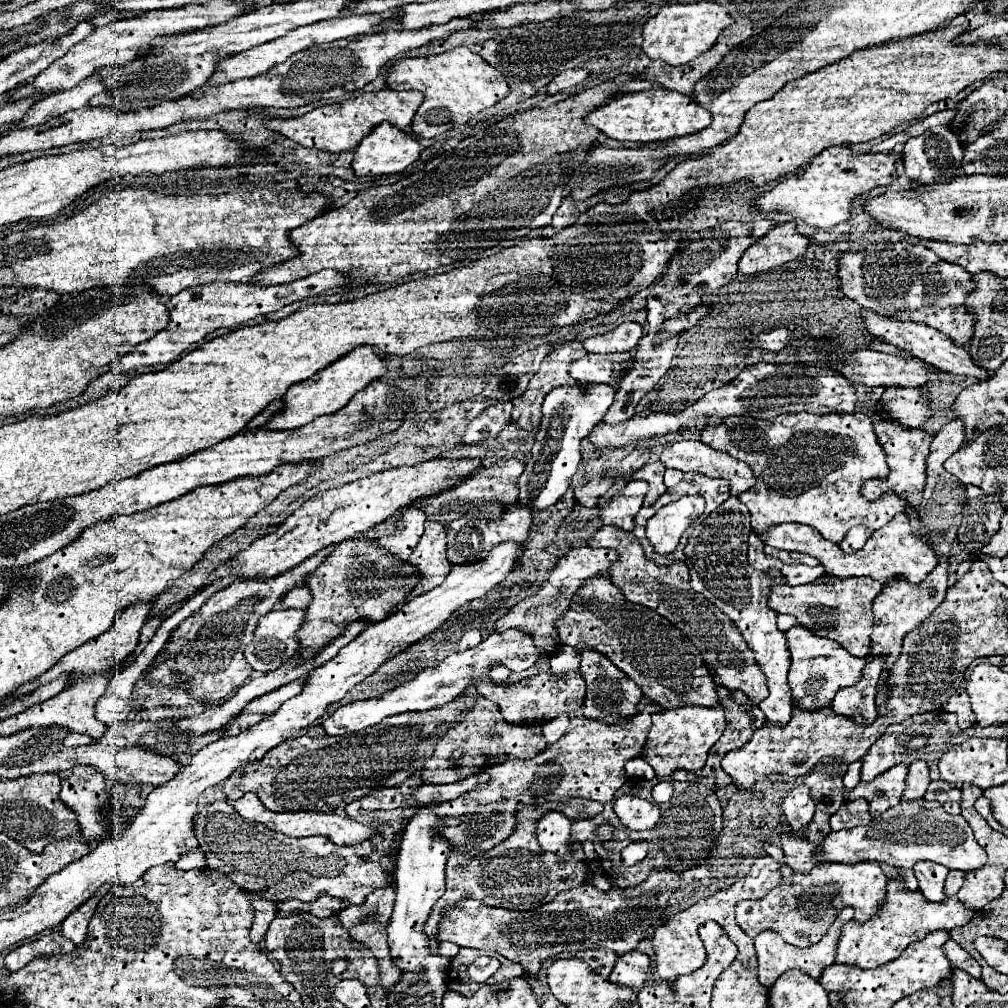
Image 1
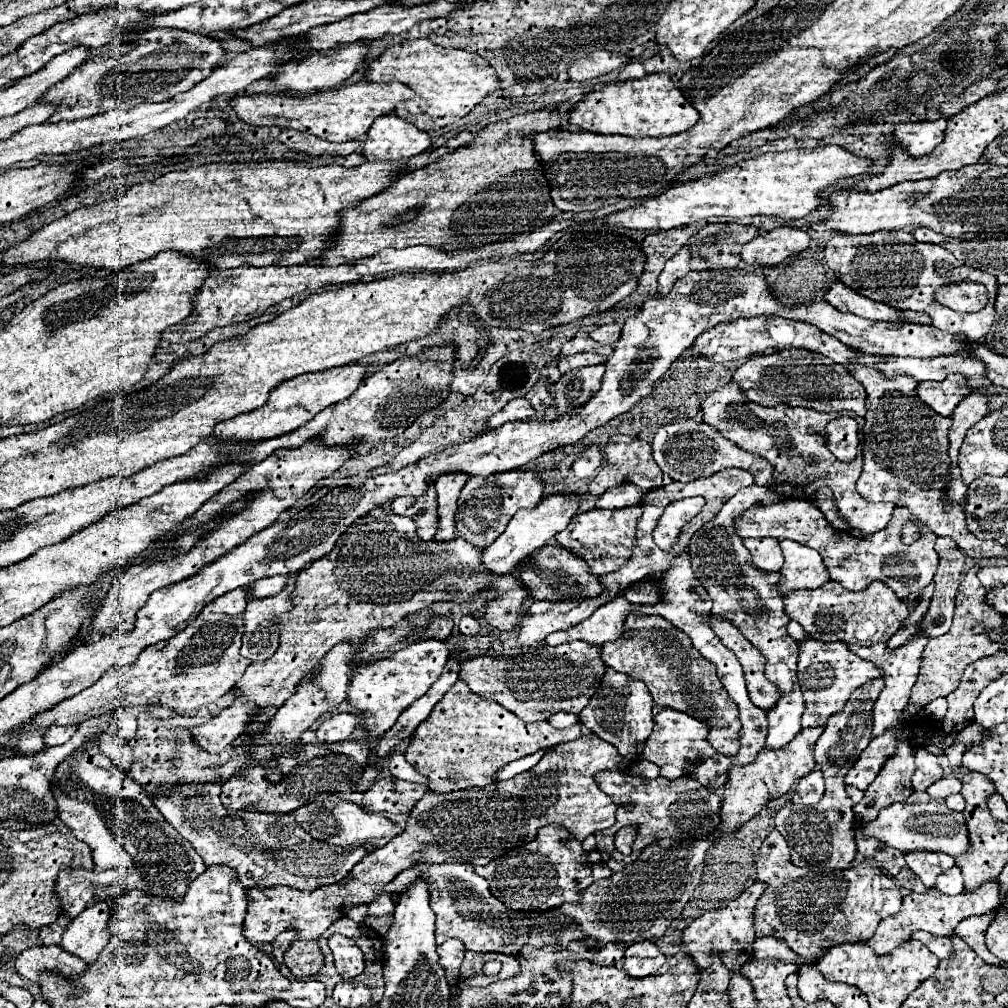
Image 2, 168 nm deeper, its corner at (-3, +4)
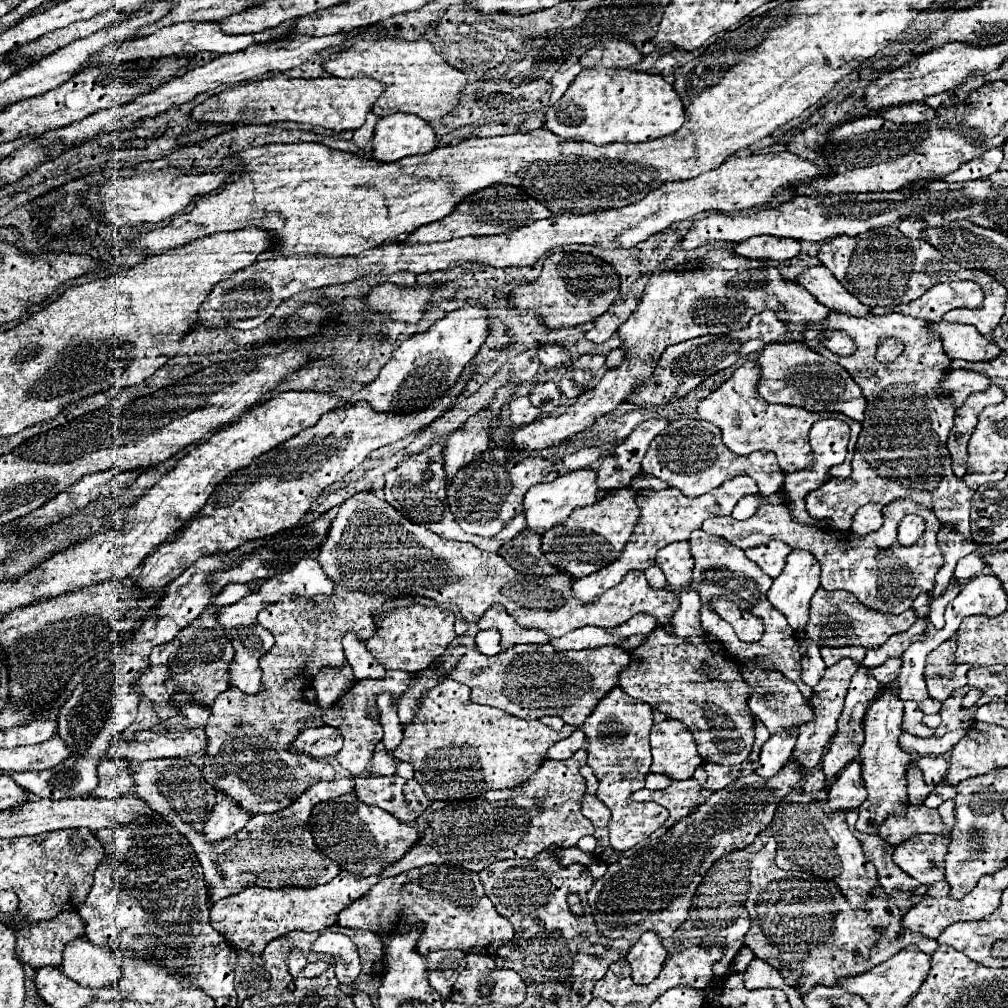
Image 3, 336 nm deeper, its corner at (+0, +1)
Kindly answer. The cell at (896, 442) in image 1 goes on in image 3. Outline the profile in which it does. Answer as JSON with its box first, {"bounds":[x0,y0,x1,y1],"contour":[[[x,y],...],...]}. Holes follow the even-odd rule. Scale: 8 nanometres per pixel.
{"bounds":[804,311,974,539],"contour":[[[836,311],[830,313],[832,317],[824,321],[824,329],[848,333],[856,351],[848,357],[840,357],[820,347],[818,353],[852,373],[852,379],[862,387],[866,397],[866,419],[862,421],[862,431],[856,441],[852,475],[848,479],[828,479],[824,485],[810,491],[804,497],[806,511],[812,519],[826,521],[830,529],[850,531],[852,515],[858,507],[870,501],[888,505],[896,499],[912,499],[916,505],[930,509],[944,527],[952,527],[956,533],[970,539],[968,511],[974,491],[952,471],[946,441],[954,423],[954,409],[948,401],[936,397],[936,385],[940,377],[944,377],[944,365],[950,361],[944,357],[940,339],[928,333],[926,321],[900,313],[888,313],[884,317],[870,313],[862,319]],[[892,337],[904,343],[904,351],[894,363],[876,361],[878,343]],[[934,475],[942,479],[908,479]]]}

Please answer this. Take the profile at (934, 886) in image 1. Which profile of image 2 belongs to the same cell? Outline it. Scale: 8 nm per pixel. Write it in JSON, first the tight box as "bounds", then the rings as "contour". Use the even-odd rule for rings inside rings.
{"bounds":[905,850,955,886],"contour":[[[915,850],[911,854],[905,854],[907,866],[921,878],[925,886],[933,886],[935,878],[949,870],[955,862],[949,854],[939,854],[939,852],[927,852],[927,850]]]}

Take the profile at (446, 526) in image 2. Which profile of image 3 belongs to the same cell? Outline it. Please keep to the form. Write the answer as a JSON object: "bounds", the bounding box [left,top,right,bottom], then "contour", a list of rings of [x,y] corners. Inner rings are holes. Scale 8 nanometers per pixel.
{"bounds":[444,385,514,483],"contour":[[[508,385],[504,389],[500,389],[500,393],[496,393],[496,401],[492,401],[490,409],[486,409],[484,413],[472,417],[472,421],[468,421],[468,425],[458,429],[448,439],[446,449],[444,449],[446,483],[450,483],[460,469],[464,469],[468,463],[472,463],[480,453],[484,453],[488,449],[488,433],[486,433],[486,429],[488,429],[490,421],[496,419],[502,403],[512,393],[514,393],[514,389],[508,389]]]}

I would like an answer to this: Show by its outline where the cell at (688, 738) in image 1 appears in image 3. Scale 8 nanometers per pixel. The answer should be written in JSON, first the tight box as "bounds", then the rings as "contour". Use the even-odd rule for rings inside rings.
{"bounds":[650,719,702,781],"contour":[[[676,719],[654,723],[650,733],[652,767],[650,773],[664,773],[672,781],[690,779],[702,757],[696,751],[696,741],[690,729]]]}

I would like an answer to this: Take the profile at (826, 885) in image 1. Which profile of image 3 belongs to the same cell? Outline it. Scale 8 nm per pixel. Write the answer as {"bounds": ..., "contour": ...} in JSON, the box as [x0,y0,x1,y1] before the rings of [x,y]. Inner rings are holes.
{"bounds":[744,837,938,995],"contour":[[[770,837],[768,843],[756,853],[750,869],[750,883],[754,891],[750,893],[750,899],[746,901],[746,909],[752,917],[752,929],[746,933],[744,943],[754,951],[754,955],[772,967],[776,967],[788,985],[796,987],[802,995],[806,993],[808,985],[834,985],[836,973],[860,973],[860,969],[868,969],[872,965],[878,965],[880,961],[886,961],[906,945],[918,945],[924,953],[932,955],[938,947],[934,939],[924,937],[917,933],[909,933],[900,925],[900,909],[892,903],[888,897],[876,897],[868,895],[864,901],[864,909],[852,909],[840,887],[832,885],[828,879],[808,879],[806,873],[792,873],[782,871],[776,867],[776,839]],[[882,927],[884,933],[878,933],[876,929]],[[844,953],[844,955],[842,955]]]}

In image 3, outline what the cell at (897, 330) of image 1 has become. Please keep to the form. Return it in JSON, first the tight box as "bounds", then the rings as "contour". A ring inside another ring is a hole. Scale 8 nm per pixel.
{"bounds":[798,265,870,317],"contour":[[[824,265],[804,271],[798,277],[798,283],[806,291],[810,291],[816,301],[820,301],[832,311],[840,311],[852,317],[866,317],[870,313],[870,307],[862,305],[852,293],[848,293],[842,283],[832,273],[828,273],[828,269],[824,269]]]}

